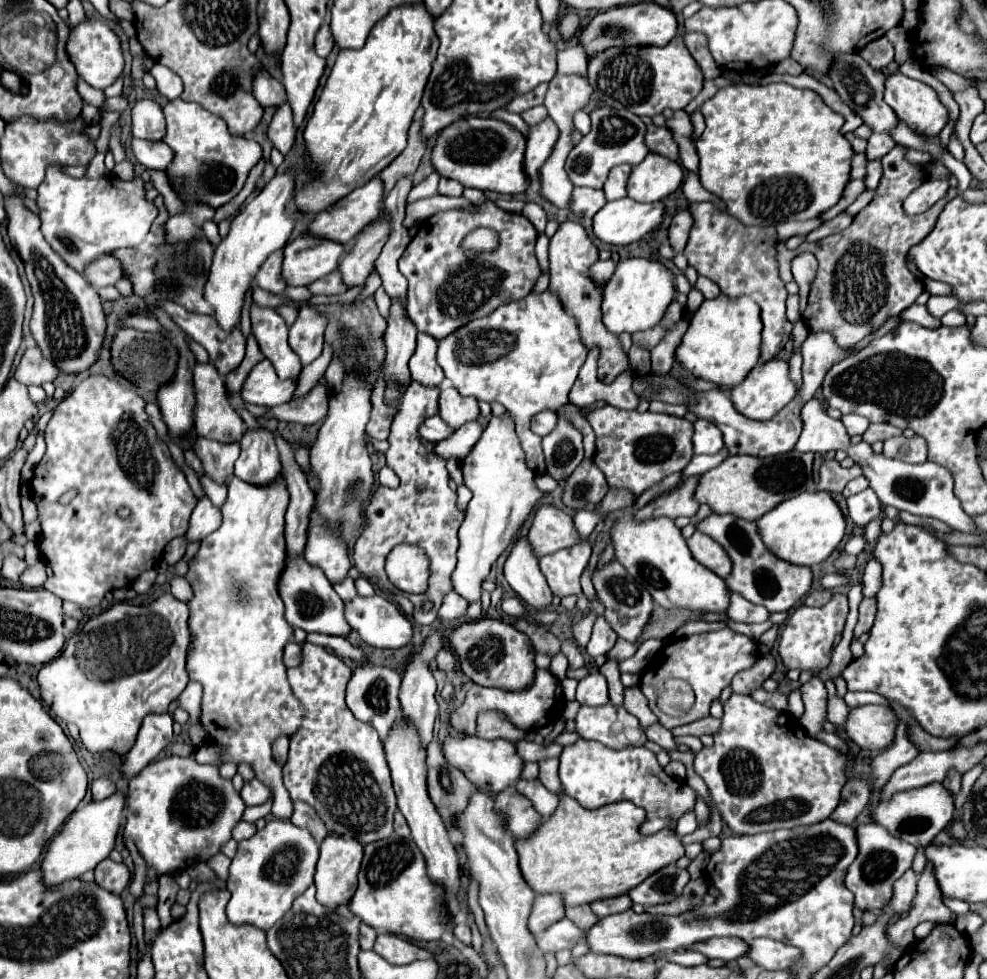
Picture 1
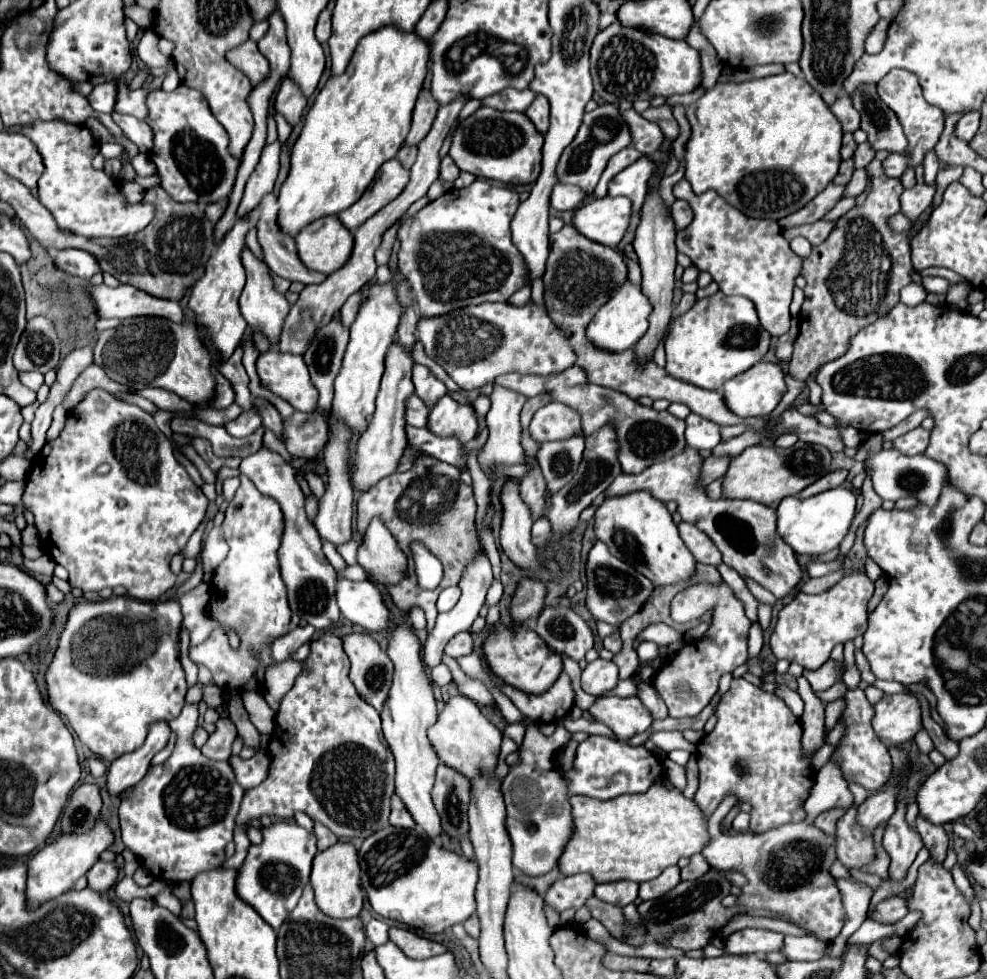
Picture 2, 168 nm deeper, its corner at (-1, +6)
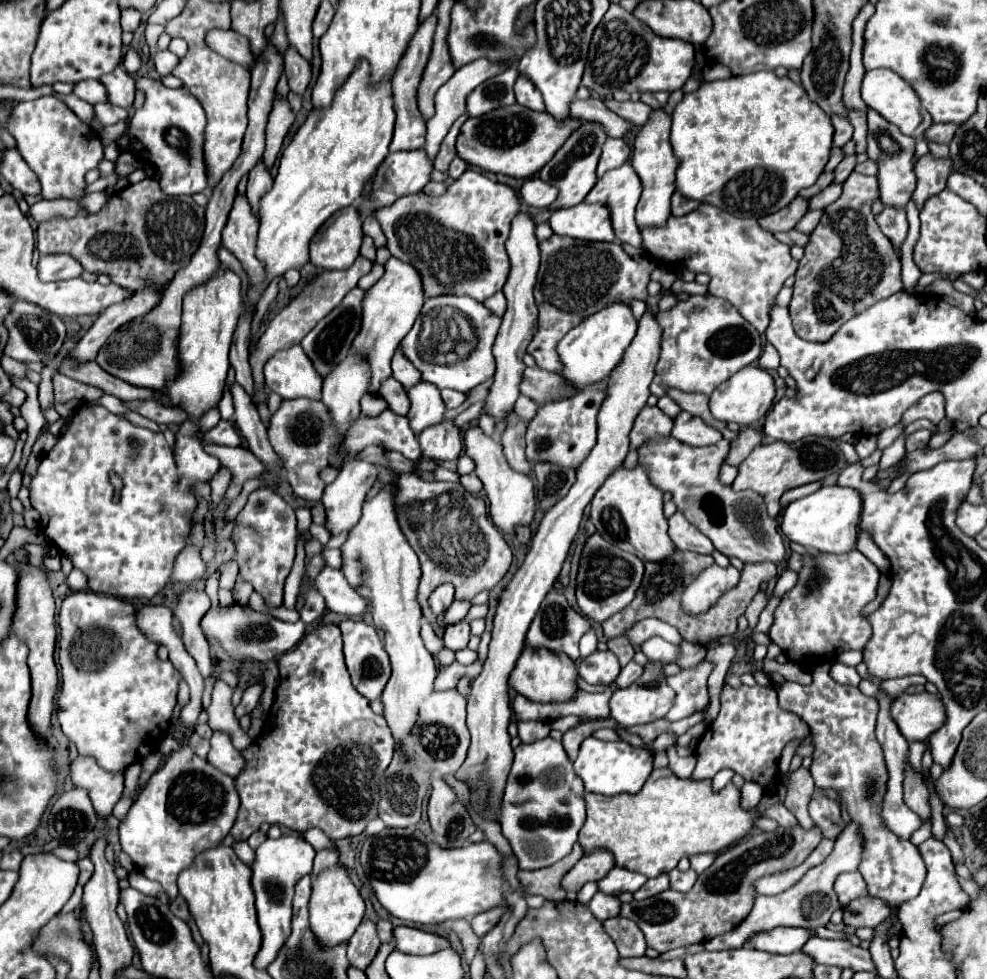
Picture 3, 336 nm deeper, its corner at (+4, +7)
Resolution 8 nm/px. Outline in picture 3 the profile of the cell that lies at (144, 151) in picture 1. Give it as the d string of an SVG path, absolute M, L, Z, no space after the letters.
M108 102L94 106L94 122L98 122L100 126L110 126L110 124L116 124L126 118L128 118L128 112L124 108L116 108Z

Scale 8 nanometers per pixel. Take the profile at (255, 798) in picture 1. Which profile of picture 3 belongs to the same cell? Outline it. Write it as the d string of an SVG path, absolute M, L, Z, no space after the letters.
M214 732L214 736L210 739L210 752L208 752L208 762L212 766L216 766L218 770L222 770L224 774L236 778L240 774L240 770L244 768L244 758L242 754L232 746L230 736L224 732Z

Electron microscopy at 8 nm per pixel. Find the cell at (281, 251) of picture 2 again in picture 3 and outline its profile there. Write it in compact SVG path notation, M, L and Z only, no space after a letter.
M260 160L252 170L250 170L250 180L248 180L248 190L246 190L246 196L252 204L252 210L254 214L258 214L258 202L260 198L272 188L272 174L270 174L270 168L264 166L264 160Z

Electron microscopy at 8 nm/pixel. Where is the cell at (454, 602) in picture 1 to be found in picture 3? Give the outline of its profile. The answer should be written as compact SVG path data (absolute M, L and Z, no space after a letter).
M442 584L430 594L428 604L430 604L430 610L438 616L438 614L444 614L444 610L448 610L452 600L454 600L454 586L452 584Z

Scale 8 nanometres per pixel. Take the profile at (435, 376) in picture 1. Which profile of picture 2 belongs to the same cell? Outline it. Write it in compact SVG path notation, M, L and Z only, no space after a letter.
M413 365L413 385L415 385L415 393L429 405L433 407L445 393L447 387L441 379L437 379L429 367L425 365Z

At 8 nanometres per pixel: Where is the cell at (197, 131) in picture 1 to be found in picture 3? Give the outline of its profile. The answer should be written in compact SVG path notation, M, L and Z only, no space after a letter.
M142 76L136 78L136 88L144 92L146 100L144 106L138 108L130 120L130 126L126 128L128 140L140 142L140 144L128 144L130 152L138 154L140 160L154 166L160 172L160 188L168 196L180 196L180 194L196 194L204 192L208 186L206 178L206 164L202 154L202 138L204 138L204 126L206 126L206 114L192 98L186 86L182 88L164 88L160 80Z

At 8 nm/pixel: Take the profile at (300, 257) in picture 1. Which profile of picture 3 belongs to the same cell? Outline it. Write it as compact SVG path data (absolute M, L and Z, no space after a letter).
M356 206L338 210L310 244L310 262L316 268L344 270L360 256L362 214Z

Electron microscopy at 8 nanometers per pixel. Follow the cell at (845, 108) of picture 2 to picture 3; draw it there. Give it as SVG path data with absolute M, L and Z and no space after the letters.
M832 116L832 126L834 126L834 142L832 146L844 146L846 142L852 140L852 124L846 118Z

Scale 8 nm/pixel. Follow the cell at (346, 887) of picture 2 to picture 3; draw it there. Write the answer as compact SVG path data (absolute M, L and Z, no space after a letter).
M334 866L334 868L320 872L312 880L312 896L310 896L308 912L310 912L310 930L316 938L316 942L322 948L332 948L332 946L344 944L352 938L352 934L356 932L356 928L360 926L360 922L364 918L364 900L362 900L358 888L352 884L348 874L344 872L344 868Z

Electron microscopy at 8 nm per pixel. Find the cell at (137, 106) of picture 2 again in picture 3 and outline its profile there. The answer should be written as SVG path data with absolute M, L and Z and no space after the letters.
M120 64L112 74L104 74L100 82L108 90L108 102L114 106L130 108L134 104L134 92L136 92L136 82L134 78L124 70Z

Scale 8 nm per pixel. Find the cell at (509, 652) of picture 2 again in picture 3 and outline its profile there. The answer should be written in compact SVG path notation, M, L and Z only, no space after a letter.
M528 646L522 650L522 656L518 658L514 672L510 674L510 686L518 694L536 702L562 702L572 698L572 694L576 694L578 690L576 680L578 680L576 662L570 660L566 654L558 654L546 648L532 650Z

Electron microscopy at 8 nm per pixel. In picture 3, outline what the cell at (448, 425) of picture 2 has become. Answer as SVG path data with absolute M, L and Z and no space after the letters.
M444 420L438 426L426 428L420 434L418 442L420 442L422 458L436 460L436 462L456 460L462 450L462 434L452 420Z

